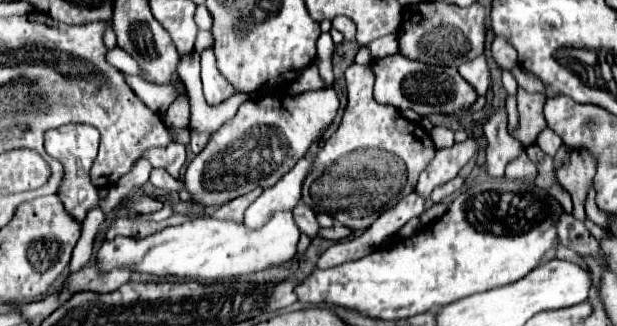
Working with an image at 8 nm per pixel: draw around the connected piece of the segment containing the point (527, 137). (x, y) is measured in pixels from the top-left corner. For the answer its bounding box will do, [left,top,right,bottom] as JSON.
[514,88,546,146]

